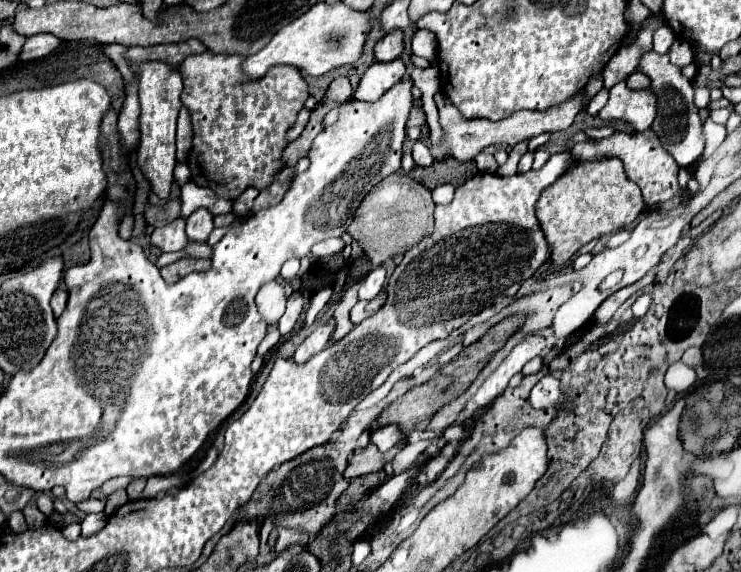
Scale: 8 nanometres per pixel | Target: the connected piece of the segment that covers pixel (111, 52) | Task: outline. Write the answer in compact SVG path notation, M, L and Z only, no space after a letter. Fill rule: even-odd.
M107 44L107 46L103 46L103 52L105 52L105 56L107 56L107 58L111 58L111 60L115 62L115 66L117 66L117 68L119 68L119 72L123 74L125 82L129 82L129 80L131 80L131 76L133 76L133 72L129 70L129 64L127 64L127 62L125 62L125 58L123 58L125 48L123 48L121 44Z

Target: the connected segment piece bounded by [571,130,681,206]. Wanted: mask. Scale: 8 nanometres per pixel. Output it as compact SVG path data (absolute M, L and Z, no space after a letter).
M645 130L645 132L615 132L613 138L605 138L605 142L579 142L573 146L571 154L575 158L581 160L593 160L593 158L601 158L601 156L617 156L623 166L627 176L641 188L645 204L647 206L655 206L659 202L671 200L673 196L681 194L681 186L677 182L677 172L679 166L673 160L673 156L669 156L669 152L661 146L657 134L653 134L653 130Z

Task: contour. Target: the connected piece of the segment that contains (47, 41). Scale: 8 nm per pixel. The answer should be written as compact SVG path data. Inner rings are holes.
M37 34L37 36L29 36L23 52L21 52L21 60L29 62L29 60L39 60L45 58L47 54L51 54L57 46L61 46L61 40L53 34Z

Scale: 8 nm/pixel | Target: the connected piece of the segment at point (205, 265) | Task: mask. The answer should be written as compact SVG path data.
M183 258L183 260L177 260L165 268L161 268L161 276L165 282L177 282L181 280L183 276L191 274L191 272L203 272L203 270L209 270L211 268L211 262L209 260L195 260L195 258Z

